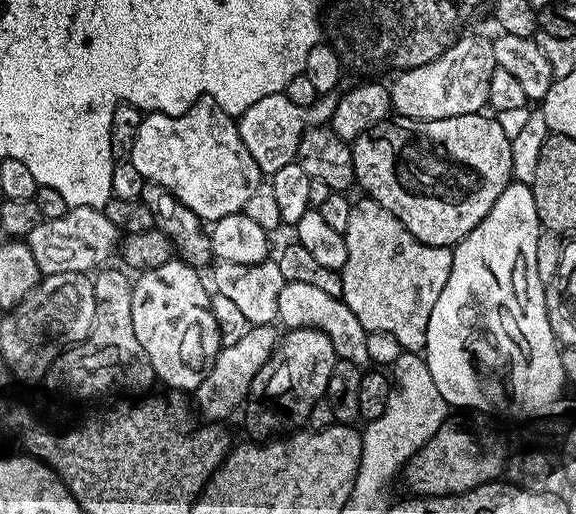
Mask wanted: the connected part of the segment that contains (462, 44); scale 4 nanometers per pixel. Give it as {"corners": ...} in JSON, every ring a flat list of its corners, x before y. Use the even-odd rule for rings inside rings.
{"corners":[[461,37,452,40,451,46,437,59,421,67,402,70,396,76,399,78,390,82,391,107,400,118,432,121,469,115,488,108,489,83,497,68,493,44,483,37]]}

